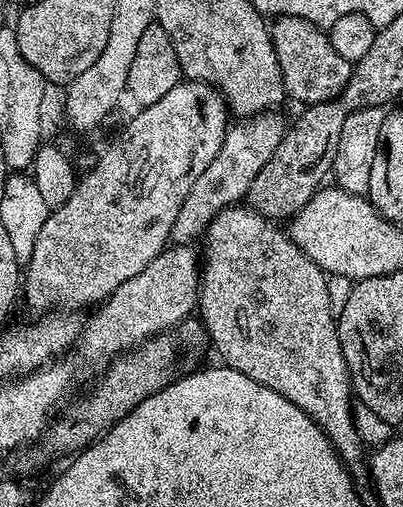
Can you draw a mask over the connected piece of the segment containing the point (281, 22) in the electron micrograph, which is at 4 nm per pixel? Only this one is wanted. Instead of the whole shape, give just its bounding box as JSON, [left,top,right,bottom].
[273,17,353,107]

